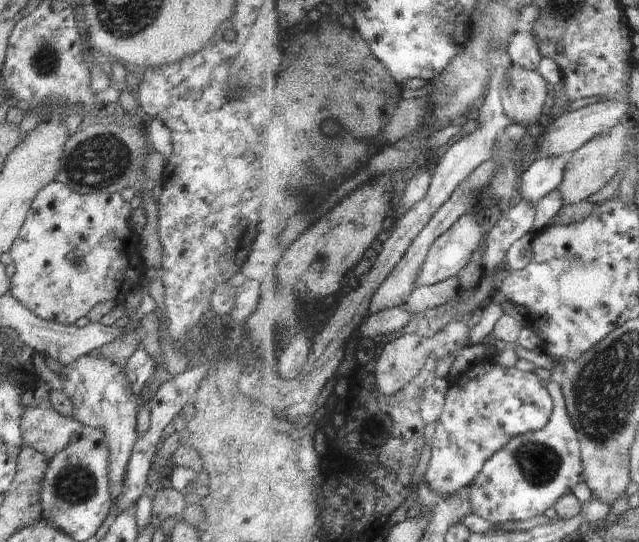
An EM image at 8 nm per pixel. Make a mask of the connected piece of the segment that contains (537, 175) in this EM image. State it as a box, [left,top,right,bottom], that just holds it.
[520,154,573,204]

